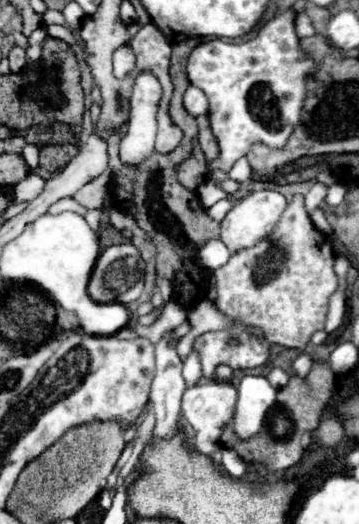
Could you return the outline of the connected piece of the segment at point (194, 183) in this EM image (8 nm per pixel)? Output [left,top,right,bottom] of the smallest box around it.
[179,157,207,191]

